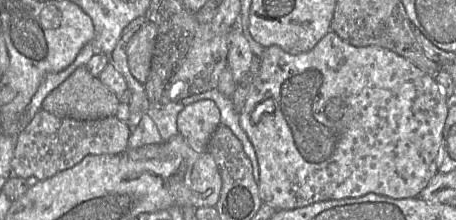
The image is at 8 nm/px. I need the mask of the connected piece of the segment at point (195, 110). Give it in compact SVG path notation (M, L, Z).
M201 99L186 105L177 116L179 133L198 151L206 150L207 143L220 123L220 110L211 99Z

